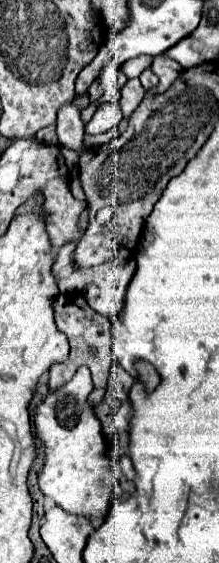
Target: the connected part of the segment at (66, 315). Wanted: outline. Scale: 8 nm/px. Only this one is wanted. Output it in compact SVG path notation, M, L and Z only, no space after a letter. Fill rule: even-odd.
M73 292L73 294L59 294L53 302L53 310L55 310L55 324L57 328L67 336L69 346L71 346L71 354L65 362L51 366L49 370L49 390L55 392L57 388L61 388L63 384L67 384L75 370L79 366L89 366L91 374L93 374L93 384L95 388L107 388L109 386L109 368L113 364L113 356L111 356L111 342L113 342L113 330L111 330L111 322L105 320L101 314L97 314L83 298L81 292ZM97 346L97 356L89 354L89 348Z

